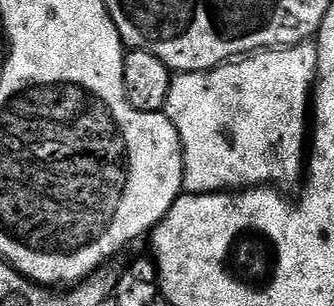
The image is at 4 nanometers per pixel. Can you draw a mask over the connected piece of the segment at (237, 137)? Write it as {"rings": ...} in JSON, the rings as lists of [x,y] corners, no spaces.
{"rings":[[[304,42],[285,48],[268,48],[261,52],[253,52],[234,62],[220,64],[207,72],[181,72],[172,75],[171,85],[167,94],[165,114],[179,135],[183,147],[183,187],[188,193],[192,192],[230,192],[245,188],[260,186],[283,186],[279,184],[300,183],[305,172],[305,149],[309,144],[309,105],[313,100],[313,85],[317,70],[317,54],[315,44]]]}

